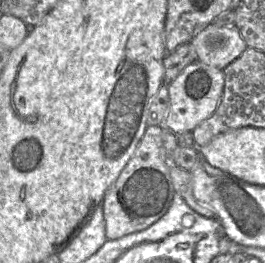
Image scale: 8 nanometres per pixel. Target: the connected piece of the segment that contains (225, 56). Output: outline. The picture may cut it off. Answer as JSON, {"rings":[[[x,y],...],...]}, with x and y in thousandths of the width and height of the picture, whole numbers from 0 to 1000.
{"rings":[[[796,87],[740,129],[717,163],[740,194],[743,228],[834,266],[932,183],[887,91],[823,99]]]}

